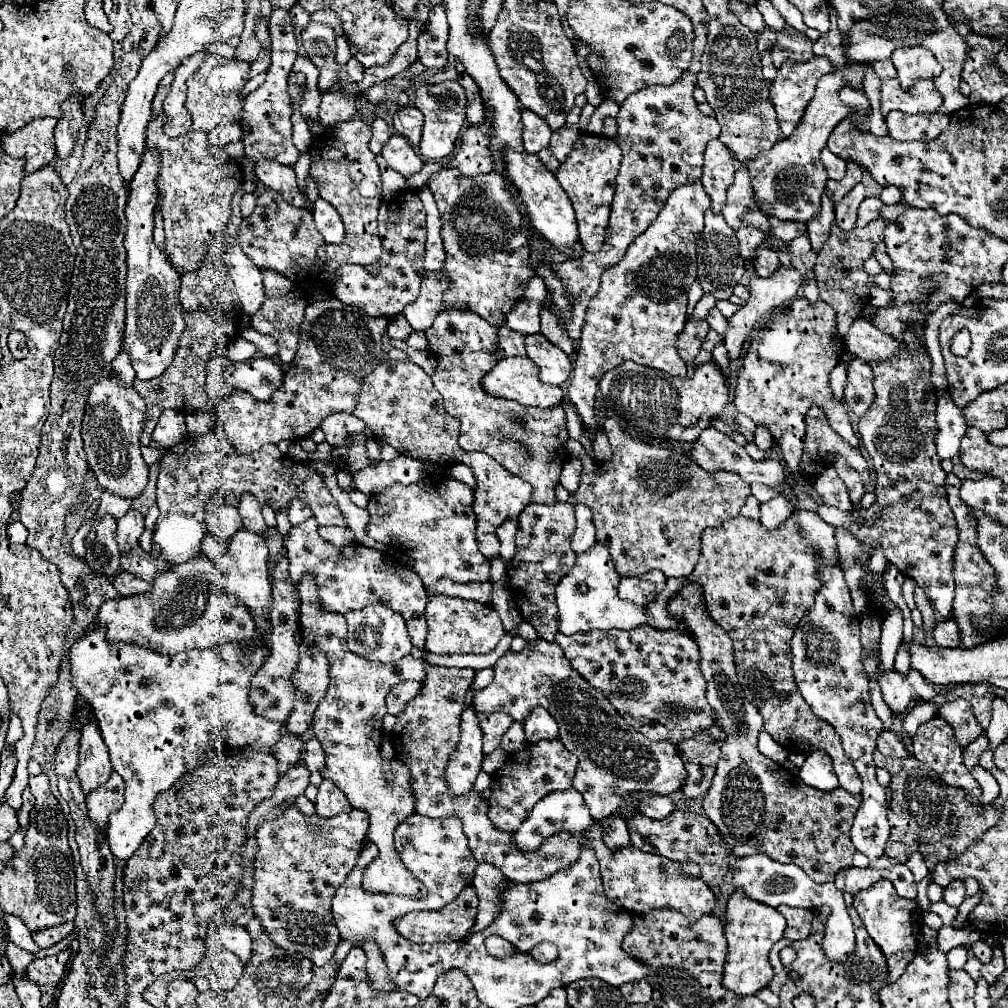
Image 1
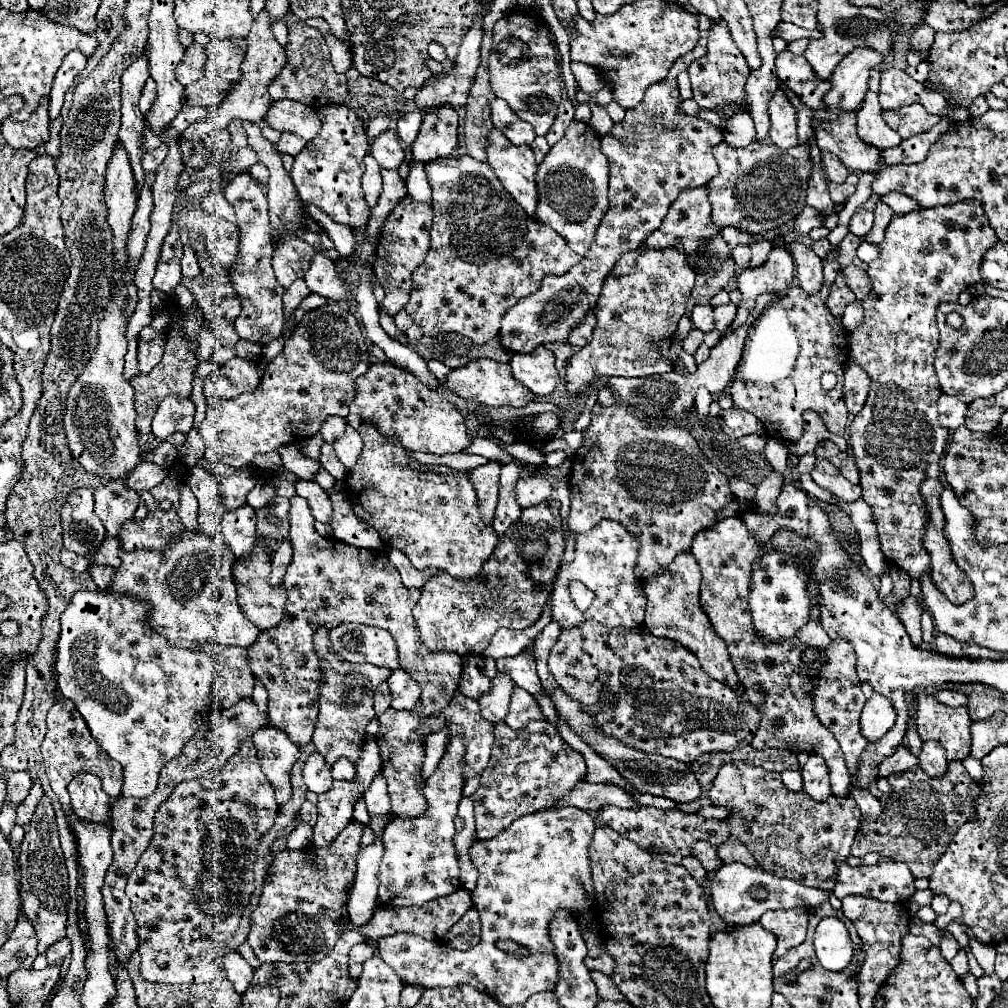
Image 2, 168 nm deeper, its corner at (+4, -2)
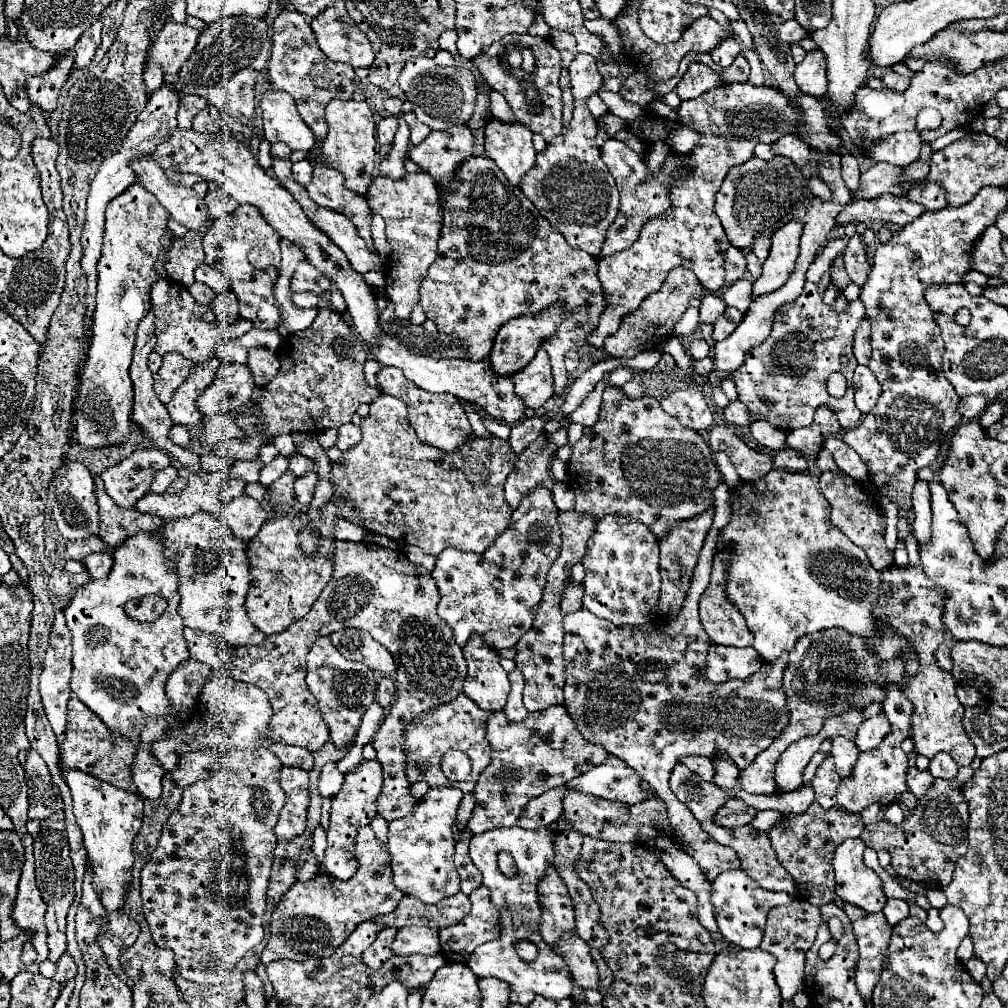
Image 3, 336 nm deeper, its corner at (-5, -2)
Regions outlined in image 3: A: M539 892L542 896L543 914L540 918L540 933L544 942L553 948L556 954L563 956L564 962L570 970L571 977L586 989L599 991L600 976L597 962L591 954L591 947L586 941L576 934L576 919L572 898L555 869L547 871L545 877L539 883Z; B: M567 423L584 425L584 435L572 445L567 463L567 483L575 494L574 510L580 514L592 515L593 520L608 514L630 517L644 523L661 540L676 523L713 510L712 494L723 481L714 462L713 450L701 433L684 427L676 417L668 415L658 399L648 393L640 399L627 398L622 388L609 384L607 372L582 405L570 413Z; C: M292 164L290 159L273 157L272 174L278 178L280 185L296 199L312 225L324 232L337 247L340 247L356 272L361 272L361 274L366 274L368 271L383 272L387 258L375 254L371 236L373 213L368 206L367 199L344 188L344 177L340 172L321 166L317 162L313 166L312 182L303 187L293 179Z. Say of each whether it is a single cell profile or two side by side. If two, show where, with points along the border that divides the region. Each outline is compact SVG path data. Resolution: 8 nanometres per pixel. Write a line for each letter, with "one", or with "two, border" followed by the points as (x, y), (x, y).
A: two, border (575, 932), (568, 931), (557, 943), (551, 946)
B: two, border (609, 384), (602, 391), (597, 420), (590, 426), (584, 427)
C: two, border (305, 187), (314, 202), (341, 212), (355, 226), (367, 247), (374, 252)

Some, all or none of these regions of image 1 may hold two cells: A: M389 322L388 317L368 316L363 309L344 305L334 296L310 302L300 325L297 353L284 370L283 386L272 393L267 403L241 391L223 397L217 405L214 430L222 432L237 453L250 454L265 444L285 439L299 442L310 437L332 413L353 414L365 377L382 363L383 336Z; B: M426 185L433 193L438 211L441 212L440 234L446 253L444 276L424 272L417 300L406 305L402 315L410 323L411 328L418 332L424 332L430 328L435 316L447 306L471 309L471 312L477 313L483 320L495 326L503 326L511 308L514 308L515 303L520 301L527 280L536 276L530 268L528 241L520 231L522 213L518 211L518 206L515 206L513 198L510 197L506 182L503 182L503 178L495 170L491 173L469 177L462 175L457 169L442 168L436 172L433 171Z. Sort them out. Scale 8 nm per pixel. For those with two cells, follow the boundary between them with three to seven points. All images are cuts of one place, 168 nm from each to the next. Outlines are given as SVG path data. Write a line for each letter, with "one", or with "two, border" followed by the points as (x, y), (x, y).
A: one
B: one

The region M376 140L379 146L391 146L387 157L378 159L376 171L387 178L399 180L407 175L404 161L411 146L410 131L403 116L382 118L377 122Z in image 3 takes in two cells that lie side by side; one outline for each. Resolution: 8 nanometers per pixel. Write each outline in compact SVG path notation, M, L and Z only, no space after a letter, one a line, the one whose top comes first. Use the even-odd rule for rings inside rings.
M394 116L382 118L380 122L377 122L376 140L379 146L392 146L398 127L398 118Z
M403 116L398 118L398 123L398 132L396 132L390 152L388 152L387 157L378 159L378 165L376 167L378 173L395 180L399 180L404 175L407 175L406 168L404 168L404 161L411 146L410 131Z

